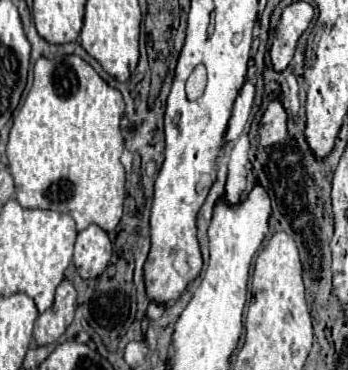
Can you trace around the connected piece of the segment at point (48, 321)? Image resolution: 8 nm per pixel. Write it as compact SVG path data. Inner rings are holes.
M62 281L56 289L54 305L48 311L44 311L34 323L36 345L42 347L48 343L54 343L72 323L74 311L76 311L76 291L72 283Z

